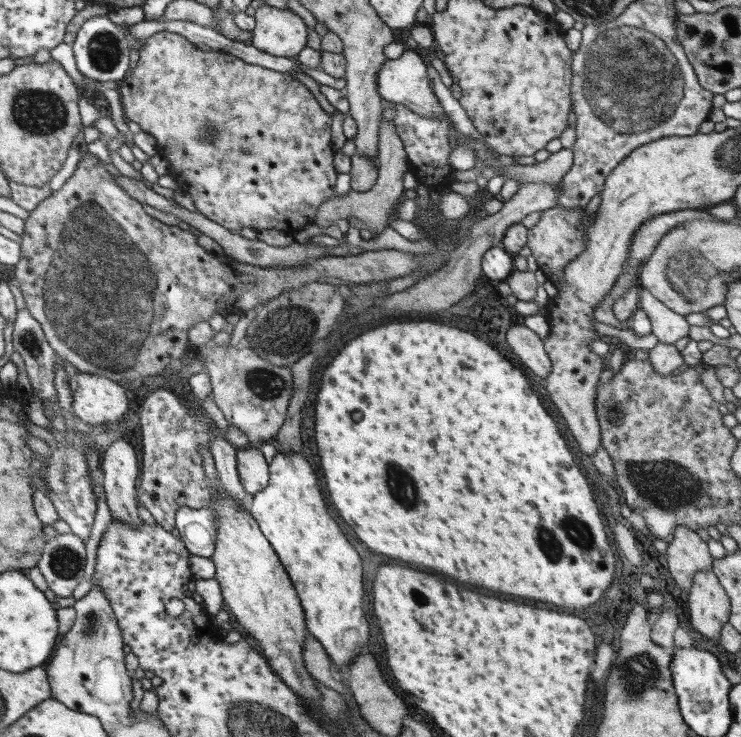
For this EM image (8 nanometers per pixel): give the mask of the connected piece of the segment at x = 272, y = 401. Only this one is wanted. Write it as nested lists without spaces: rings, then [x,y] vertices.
[[[212,338],[211,342],[207,342],[204,346],[194,349],[194,351],[204,356],[204,366],[206,366],[204,370],[209,374],[211,380],[212,395],[226,421],[248,436],[250,447],[258,447],[264,443],[272,442],[287,420],[286,414],[293,395],[291,367],[272,364],[250,347],[238,350],[234,347],[217,346],[213,343]]]

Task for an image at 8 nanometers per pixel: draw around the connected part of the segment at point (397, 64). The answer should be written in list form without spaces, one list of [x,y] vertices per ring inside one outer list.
[[[407,49],[399,58],[387,59],[376,75],[376,83],[378,83],[377,89],[384,101],[403,104],[406,108],[426,118],[445,115],[448,117],[434,93],[434,88],[430,86],[427,65],[416,51]]]

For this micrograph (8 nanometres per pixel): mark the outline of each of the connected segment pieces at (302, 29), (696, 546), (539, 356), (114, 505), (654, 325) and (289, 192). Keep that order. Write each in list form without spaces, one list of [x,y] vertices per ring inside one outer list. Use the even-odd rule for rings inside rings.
[[[262,5],[256,10],[255,27],[251,30],[252,45],[262,52],[270,52],[272,56],[291,58],[296,56],[307,46],[309,28],[304,20],[289,8],[274,8],[274,6]]]
[[[677,526],[673,540],[668,544],[668,570],[674,580],[682,587],[692,586],[698,571],[710,571],[713,557],[707,542],[687,526]]]
[[[513,323],[507,331],[508,346],[516,352],[526,368],[538,376],[548,376],[551,360],[543,345],[543,340],[527,326]]]
[[[124,438],[112,442],[108,448],[102,449],[101,455],[101,469],[100,474],[103,478],[100,484],[103,486],[103,493],[106,497],[106,504],[110,509],[111,516],[122,520],[124,524],[131,524],[131,526],[141,526],[143,523],[138,515],[137,503],[137,488],[136,480],[138,480],[138,458],[134,450]]]
[[[640,289],[639,308],[650,319],[651,333],[659,341],[666,344],[675,344],[680,338],[689,336],[689,324],[685,316],[676,314],[671,308],[662,304],[650,291]]]
[[[160,31],[148,37],[139,50],[139,60],[136,68],[130,70],[127,76],[119,82],[119,94],[124,116],[137,122],[144,132],[156,138],[157,150],[162,158],[171,164],[168,172],[178,186],[187,192],[194,200],[194,206],[202,216],[217,222],[230,230],[252,228],[257,232],[274,229],[288,234],[296,234],[305,224],[314,224],[315,213],[319,206],[335,194],[336,168],[332,163],[335,150],[332,149],[331,120],[332,117],[320,107],[314,94],[304,83],[292,78],[288,73],[272,71],[254,64],[247,64],[237,56],[222,51],[205,51],[183,36]]]

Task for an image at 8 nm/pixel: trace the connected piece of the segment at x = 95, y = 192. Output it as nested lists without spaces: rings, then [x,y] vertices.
[[[88,152],[76,167],[73,175],[62,185],[60,190],[53,192],[50,197],[45,198],[38,207],[30,212],[30,217],[25,221],[25,231],[21,234],[21,257],[15,264],[14,276],[18,281],[17,285],[23,292],[26,306],[30,314],[41,324],[42,330],[49,345],[55,350],[57,356],[66,360],[68,364],[75,366],[78,371],[88,374],[102,374],[102,376],[110,376],[110,380],[142,380],[142,376],[152,376],[152,374],[160,374],[164,368],[168,366],[178,366],[180,357],[192,349],[189,342],[189,330],[198,324],[201,320],[210,320],[214,314],[226,315],[228,313],[245,313],[248,312],[248,305],[264,305],[269,300],[274,300],[283,292],[300,288],[305,284],[316,282],[318,278],[328,276],[328,278],[338,278],[344,282],[352,283],[371,283],[372,281],[388,281],[410,274],[414,268],[422,268],[430,270],[436,268],[440,264],[447,262],[446,256],[440,254],[420,253],[418,255],[410,255],[404,251],[396,249],[381,249],[376,251],[363,251],[359,255],[348,254],[345,257],[330,255],[317,259],[310,259],[303,265],[294,265],[291,267],[261,267],[253,264],[246,264],[238,259],[225,256],[221,258],[215,253],[206,251],[198,244],[196,232],[180,229],[178,225],[166,225],[152,216],[148,216],[142,208],[143,204],[134,200],[116,181],[114,175],[110,174],[104,165],[96,159],[92,153]]]

